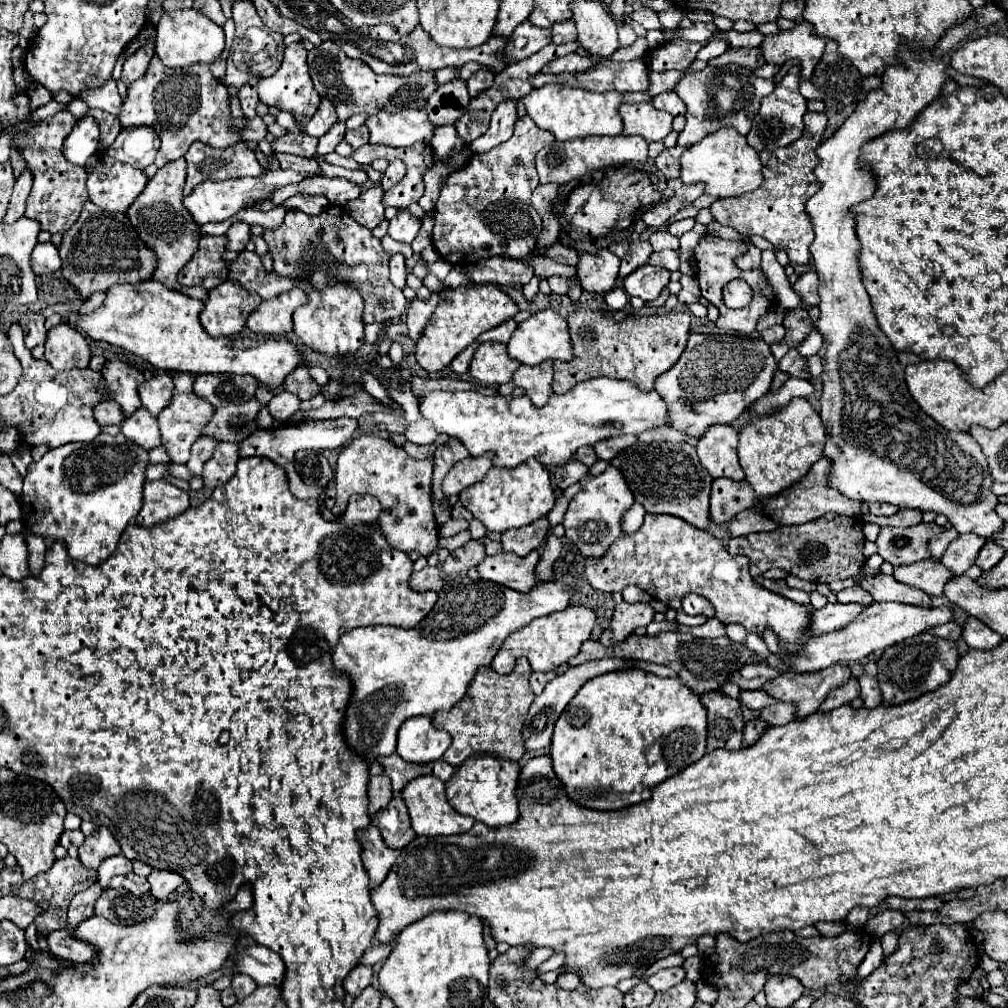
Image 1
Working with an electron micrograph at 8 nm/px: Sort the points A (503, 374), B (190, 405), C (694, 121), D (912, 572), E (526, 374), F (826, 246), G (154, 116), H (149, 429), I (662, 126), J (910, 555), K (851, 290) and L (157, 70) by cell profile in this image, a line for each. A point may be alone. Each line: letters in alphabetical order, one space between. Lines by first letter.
A
B
C
D
E
F K
G L
H
I
J

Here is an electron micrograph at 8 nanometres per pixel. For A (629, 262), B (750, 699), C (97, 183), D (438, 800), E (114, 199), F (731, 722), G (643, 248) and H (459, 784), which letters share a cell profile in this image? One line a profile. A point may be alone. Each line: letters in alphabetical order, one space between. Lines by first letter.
A G
B
C E
D
F
H

